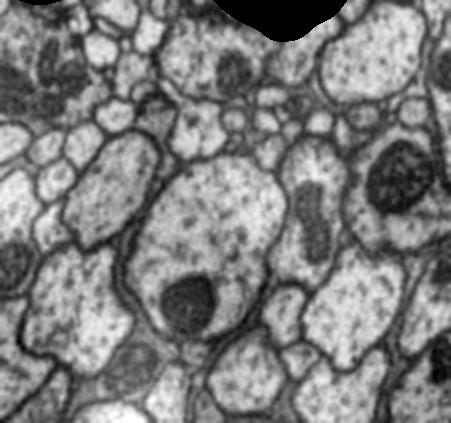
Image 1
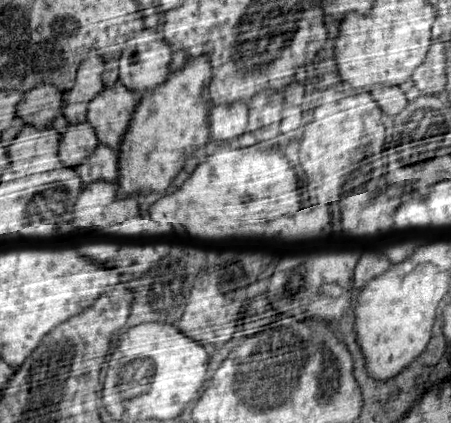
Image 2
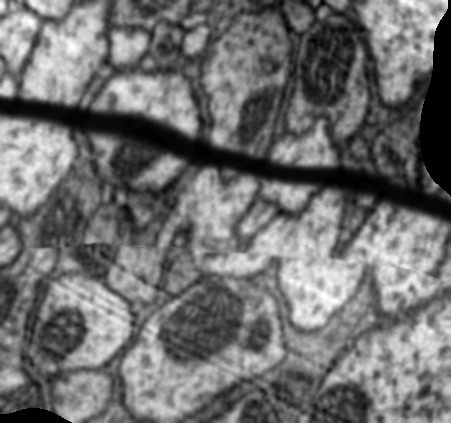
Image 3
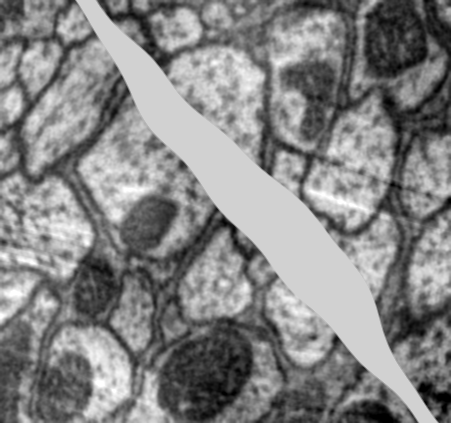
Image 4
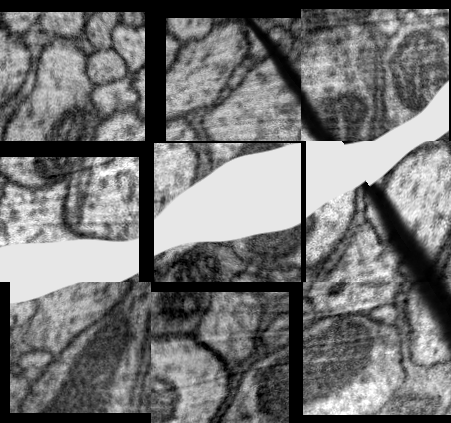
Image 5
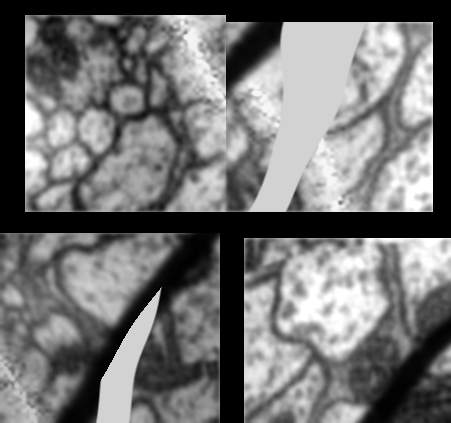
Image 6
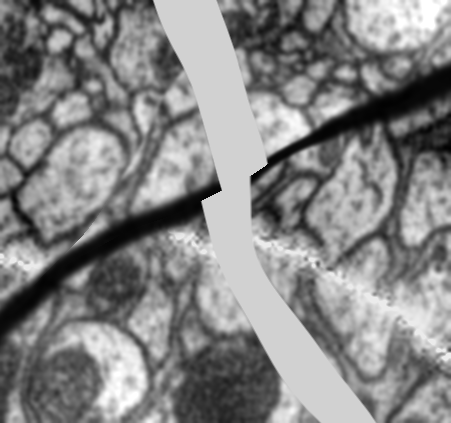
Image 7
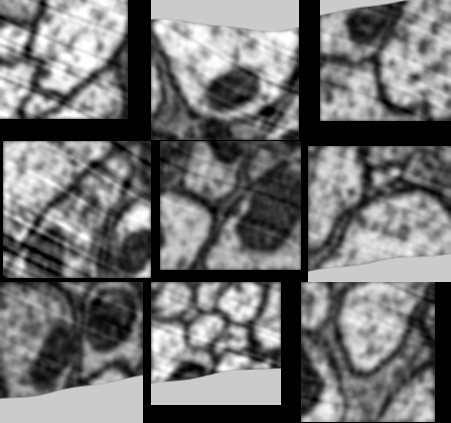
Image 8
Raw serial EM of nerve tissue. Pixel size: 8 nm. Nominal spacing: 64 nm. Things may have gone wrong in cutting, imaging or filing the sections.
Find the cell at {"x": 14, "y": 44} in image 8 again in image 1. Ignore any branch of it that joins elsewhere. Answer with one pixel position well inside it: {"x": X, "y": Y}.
{"x": 281, "y": 312}

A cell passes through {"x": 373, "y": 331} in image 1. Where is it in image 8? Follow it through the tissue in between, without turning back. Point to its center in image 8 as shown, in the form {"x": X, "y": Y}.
{"x": 84, "y": 26}

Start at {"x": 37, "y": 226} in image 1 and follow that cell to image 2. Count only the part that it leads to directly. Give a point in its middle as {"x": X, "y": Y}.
{"x": 103, "y": 164}

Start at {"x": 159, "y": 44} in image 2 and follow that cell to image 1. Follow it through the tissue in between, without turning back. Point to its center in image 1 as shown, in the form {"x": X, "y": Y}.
{"x": 118, "y": 116}

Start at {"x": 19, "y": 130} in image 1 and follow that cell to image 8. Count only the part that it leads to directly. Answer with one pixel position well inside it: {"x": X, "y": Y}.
{"x": 173, "y": 300}

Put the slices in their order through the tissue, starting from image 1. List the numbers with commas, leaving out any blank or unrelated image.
1, 7, 6, 4, 5, 3, 2, 8

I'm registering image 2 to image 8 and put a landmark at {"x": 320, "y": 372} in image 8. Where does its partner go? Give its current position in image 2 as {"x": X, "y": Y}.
{"x": 343, "y": 357}

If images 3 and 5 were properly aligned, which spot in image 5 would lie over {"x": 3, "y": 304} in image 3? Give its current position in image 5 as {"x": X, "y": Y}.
{"x": 117, "y": 347}

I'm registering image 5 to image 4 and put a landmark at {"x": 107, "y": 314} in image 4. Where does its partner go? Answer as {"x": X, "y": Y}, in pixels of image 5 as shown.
{"x": 193, "y": 328}

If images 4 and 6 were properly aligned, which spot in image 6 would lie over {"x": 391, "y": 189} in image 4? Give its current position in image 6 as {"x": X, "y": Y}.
{"x": 400, "y": 85}

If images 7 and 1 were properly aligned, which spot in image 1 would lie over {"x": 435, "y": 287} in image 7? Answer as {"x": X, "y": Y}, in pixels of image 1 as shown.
{"x": 438, "y": 384}

